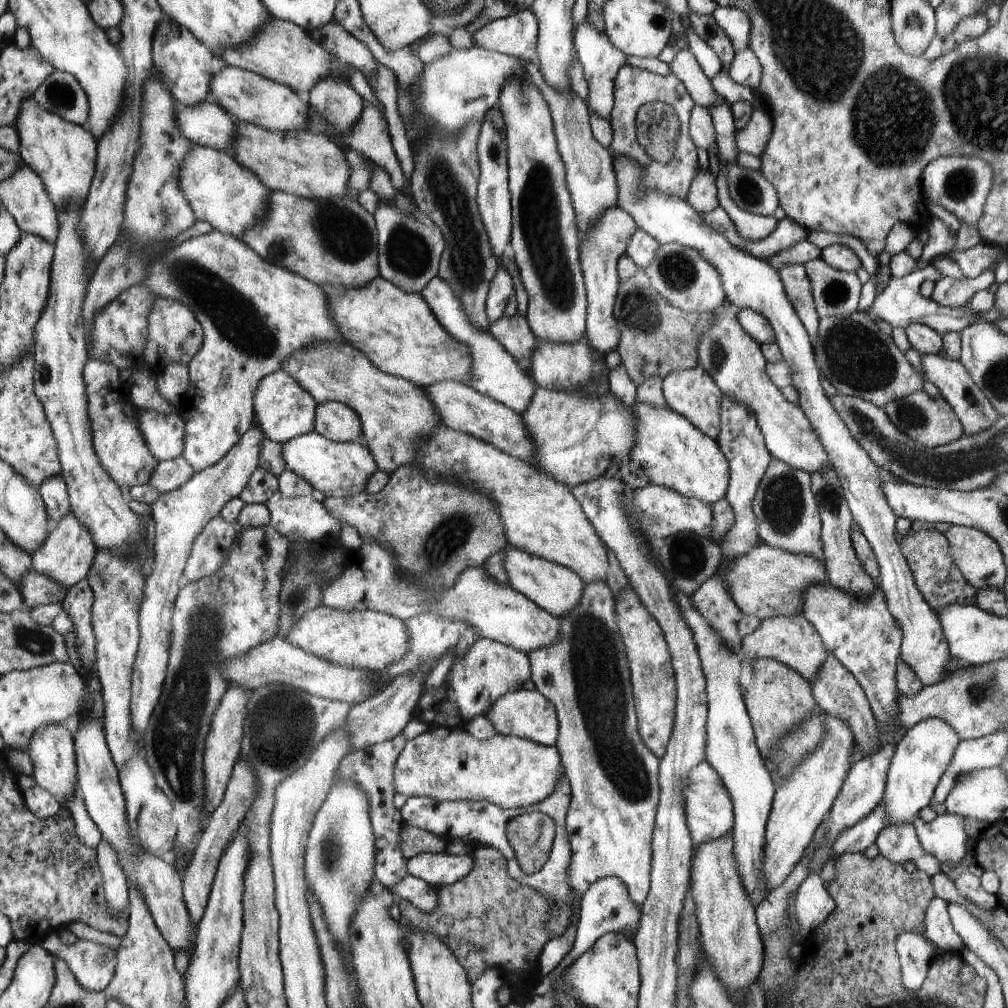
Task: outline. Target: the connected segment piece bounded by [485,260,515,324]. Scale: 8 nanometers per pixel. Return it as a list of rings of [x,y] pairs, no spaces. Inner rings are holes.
[[[501,260],[494,278],[490,283],[488,298],[485,302],[485,311],[489,318],[489,324],[503,317],[504,308],[506,308],[510,296],[515,296],[512,276],[508,273],[508,270],[500,264]]]

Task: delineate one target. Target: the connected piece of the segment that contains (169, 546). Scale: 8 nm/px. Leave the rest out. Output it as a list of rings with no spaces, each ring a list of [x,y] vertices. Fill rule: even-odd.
[[[253,423],[252,426],[240,437],[234,448],[228,451],[228,454],[220,459],[214,466],[205,468],[204,470],[195,472],[186,484],[183,484],[175,491],[160,495],[156,502],[151,504],[151,520],[155,522],[154,547],[155,561],[151,566],[151,572],[145,580],[143,597],[139,606],[139,638],[136,660],[133,664],[132,684],[131,684],[131,717],[133,729],[139,736],[138,739],[143,742],[143,736],[149,721],[149,718],[154,714],[155,706],[160,700],[160,695],[163,693],[164,681],[166,678],[167,662],[169,659],[169,646],[171,642],[172,617],[174,614],[175,604],[177,602],[177,594],[183,585],[183,570],[186,566],[186,561],[192,543],[200,534],[200,531],[212,520],[219,515],[221,508],[246,488],[250,476],[259,467],[260,441],[265,437],[265,434],[260,430],[260,427]]]

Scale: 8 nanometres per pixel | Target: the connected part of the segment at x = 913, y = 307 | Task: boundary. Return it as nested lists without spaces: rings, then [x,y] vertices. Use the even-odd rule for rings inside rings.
[[[932,266],[918,269],[909,275],[902,278],[891,277],[887,287],[875,298],[871,307],[866,314],[874,321],[884,320],[892,327],[904,329],[911,324],[926,325],[935,330],[938,334],[955,332],[959,333],[962,329],[968,328],[969,325],[974,325],[978,321],[994,322],[1000,317],[1004,317],[1002,313],[992,308],[986,313],[977,314],[976,311],[968,311],[966,308],[951,309],[950,307],[942,306],[931,298],[926,298],[921,292],[920,287],[926,279],[932,279],[934,282],[939,281],[943,276]]]

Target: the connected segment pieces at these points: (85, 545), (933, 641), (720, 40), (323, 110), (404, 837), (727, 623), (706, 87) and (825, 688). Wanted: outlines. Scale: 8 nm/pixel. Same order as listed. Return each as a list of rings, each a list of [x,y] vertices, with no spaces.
[[[70,512],[58,524],[52,525],[46,540],[31,555],[32,571],[50,578],[65,591],[86,579],[91,570],[96,545],[92,542],[91,534],[76,520]]]
[[[612,152],[611,154],[617,180],[617,207],[634,220],[638,229],[661,245],[678,243],[697,250],[701,257],[716,267],[727,302],[761,314],[773,328],[775,343],[779,346],[783,361],[789,366],[792,375],[791,385],[799,396],[798,406],[808,417],[824,452],[828,455],[829,464],[840,481],[853,520],[857,522],[859,530],[870,543],[878,561],[880,573],[878,589],[883,592],[892,616],[903,630],[899,658],[910,666],[923,687],[942,682],[947,676],[946,663],[951,656],[947,636],[937,614],[916,588],[913,574],[896,540],[895,524],[898,517],[881,489],[884,473],[854,440],[841,416],[825,395],[812,342],[786,296],[779,272],[768,266],[766,261],[733,247],[724,236],[710,228],[699,217],[685,198],[665,197],[657,191],[645,191],[644,195],[640,195],[641,172],[637,164],[626,157],[618,157]]]
[[[688,12],[688,16],[694,32],[712,47],[712,50],[722,61],[722,71],[728,72],[736,53],[731,40],[725,35],[722,28],[718,26],[712,15],[699,15]]]
[[[332,73],[319,80],[308,94],[310,108],[320,114],[337,135],[355,127],[363,98],[342,77]]]
[[[404,825],[400,833],[401,851],[407,858],[420,853],[444,853],[447,840],[424,829]]]
[[[719,570],[708,579],[692,596],[695,607],[711,622],[713,629],[723,638],[725,645],[737,655],[741,654],[741,636],[736,622],[743,614],[728,596],[727,589],[719,580]]]
[[[678,50],[669,65],[672,73],[684,83],[696,105],[707,108],[718,100],[719,94],[714,90],[692,51]]]
[[[827,652],[824,664],[811,682],[815,704],[822,713],[835,716],[848,725],[855,741],[866,755],[876,752],[884,743],[877,742],[876,720],[866,698],[864,689],[849,670],[832,654]]]

